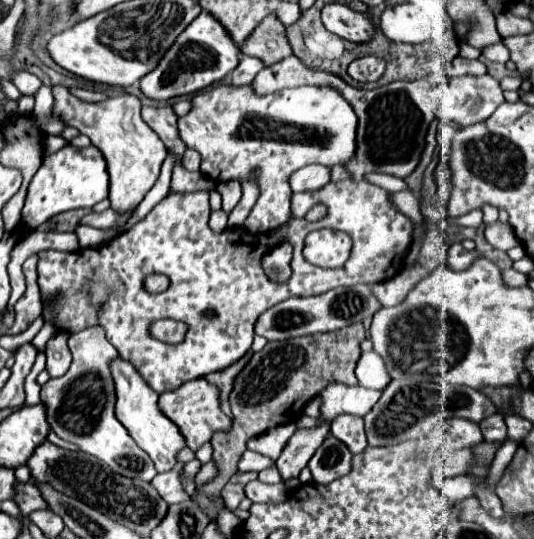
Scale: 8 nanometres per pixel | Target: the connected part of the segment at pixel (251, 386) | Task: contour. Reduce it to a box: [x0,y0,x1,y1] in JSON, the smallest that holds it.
[193,323,365,521]

